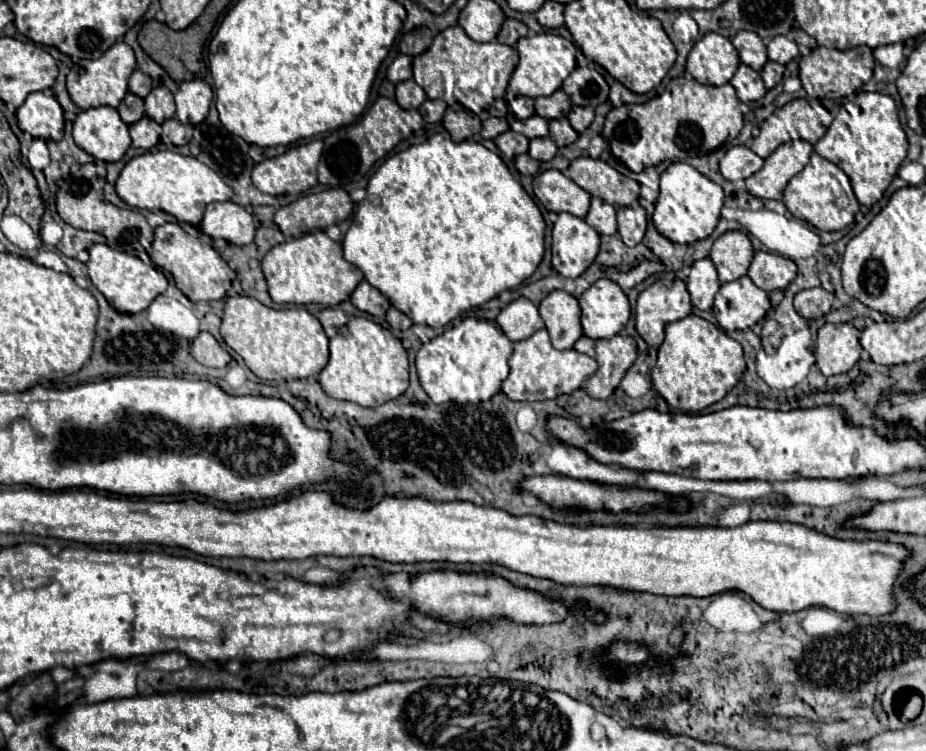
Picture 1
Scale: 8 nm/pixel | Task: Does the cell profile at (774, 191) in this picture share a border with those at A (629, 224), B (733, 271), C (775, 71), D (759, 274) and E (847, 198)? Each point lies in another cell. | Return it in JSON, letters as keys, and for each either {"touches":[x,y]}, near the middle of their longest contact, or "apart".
{"A":"apart","B":"apart","C":"apart","D":"apart","E":{"touches":[795,175]}}

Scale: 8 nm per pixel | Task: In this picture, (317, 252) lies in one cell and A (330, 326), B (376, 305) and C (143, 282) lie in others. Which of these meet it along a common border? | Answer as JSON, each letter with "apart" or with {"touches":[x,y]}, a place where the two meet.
{"A":{"touches":[329,307]},"B":{"touches":[354,288]},"C":"apart"}

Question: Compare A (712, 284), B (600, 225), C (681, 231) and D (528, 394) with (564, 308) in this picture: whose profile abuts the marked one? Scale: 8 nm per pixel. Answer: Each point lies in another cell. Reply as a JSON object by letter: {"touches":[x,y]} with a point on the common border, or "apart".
{"A":"apart","B":"apart","C":"apart","D":{"touches":[552,344]}}

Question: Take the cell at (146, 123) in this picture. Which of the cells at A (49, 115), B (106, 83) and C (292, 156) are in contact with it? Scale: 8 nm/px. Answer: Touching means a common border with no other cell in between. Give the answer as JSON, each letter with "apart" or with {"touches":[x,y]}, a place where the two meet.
{"A":"apart","B":"apart","C":"apart"}

